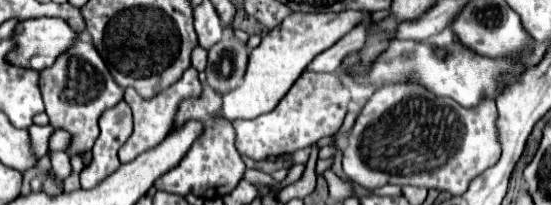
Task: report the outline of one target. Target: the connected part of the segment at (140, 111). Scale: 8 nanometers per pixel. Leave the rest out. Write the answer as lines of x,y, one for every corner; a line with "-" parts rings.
188,68
186,74
172,86
168,86
166,90
162,90
160,94
156,94
154,98
142,98
138,96
136,90
126,90
124,94
124,100
126,104
132,108
132,116
134,116
134,132
132,136
128,138
128,142
122,146
120,150
120,162
130,162
134,160
138,154
154,148
156,144
160,144
172,130
174,126
174,118
176,118
176,112
178,112
178,106
182,100
186,98
200,98
202,96
202,86
200,86
200,80
198,80
198,72
196,68

